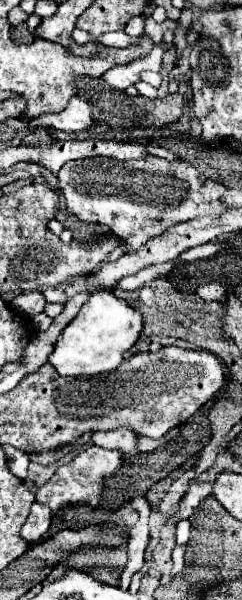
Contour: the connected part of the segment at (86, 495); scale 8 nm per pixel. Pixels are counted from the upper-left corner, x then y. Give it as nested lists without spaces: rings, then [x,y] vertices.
[[[92,445],[86,451],[82,451],[80,455],[76,455],[76,459],[72,463],[60,467],[52,475],[50,481],[36,487],[34,501],[48,505],[52,511],[58,511],[58,509],[62,509],[66,505],[72,505],[72,503],[84,503],[84,501],[90,503],[92,507],[96,507],[96,503],[100,503],[100,493],[102,493],[104,479],[110,477],[120,467],[120,461],[122,461],[120,451],[108,451],[108,449]]]

